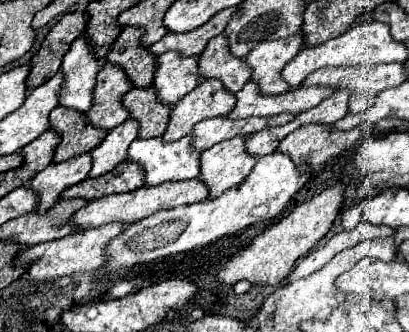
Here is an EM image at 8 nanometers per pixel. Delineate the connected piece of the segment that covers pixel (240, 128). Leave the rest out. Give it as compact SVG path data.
M276 114L276 116L240 118L240 120L232 120L232 118L208 118L208 120L202 120L202 122L198 122L194 126L192 146L196 146L196 150L206 150L208 146L214 146L218 142L230 140L234 136L254 134L254 132L260 132L260 130L270 128L270 126L288 124L294 118L296 118L296 114Z

